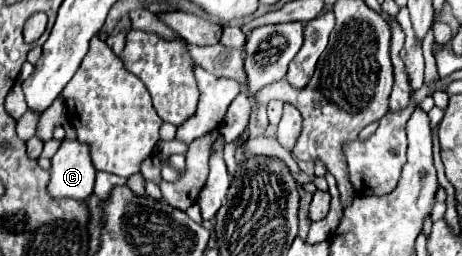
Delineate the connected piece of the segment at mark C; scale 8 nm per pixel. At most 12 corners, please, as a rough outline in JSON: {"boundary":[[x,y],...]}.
{"boundary":[[62,140],[48,192],[86,200],[96,168],[90,148]]}

